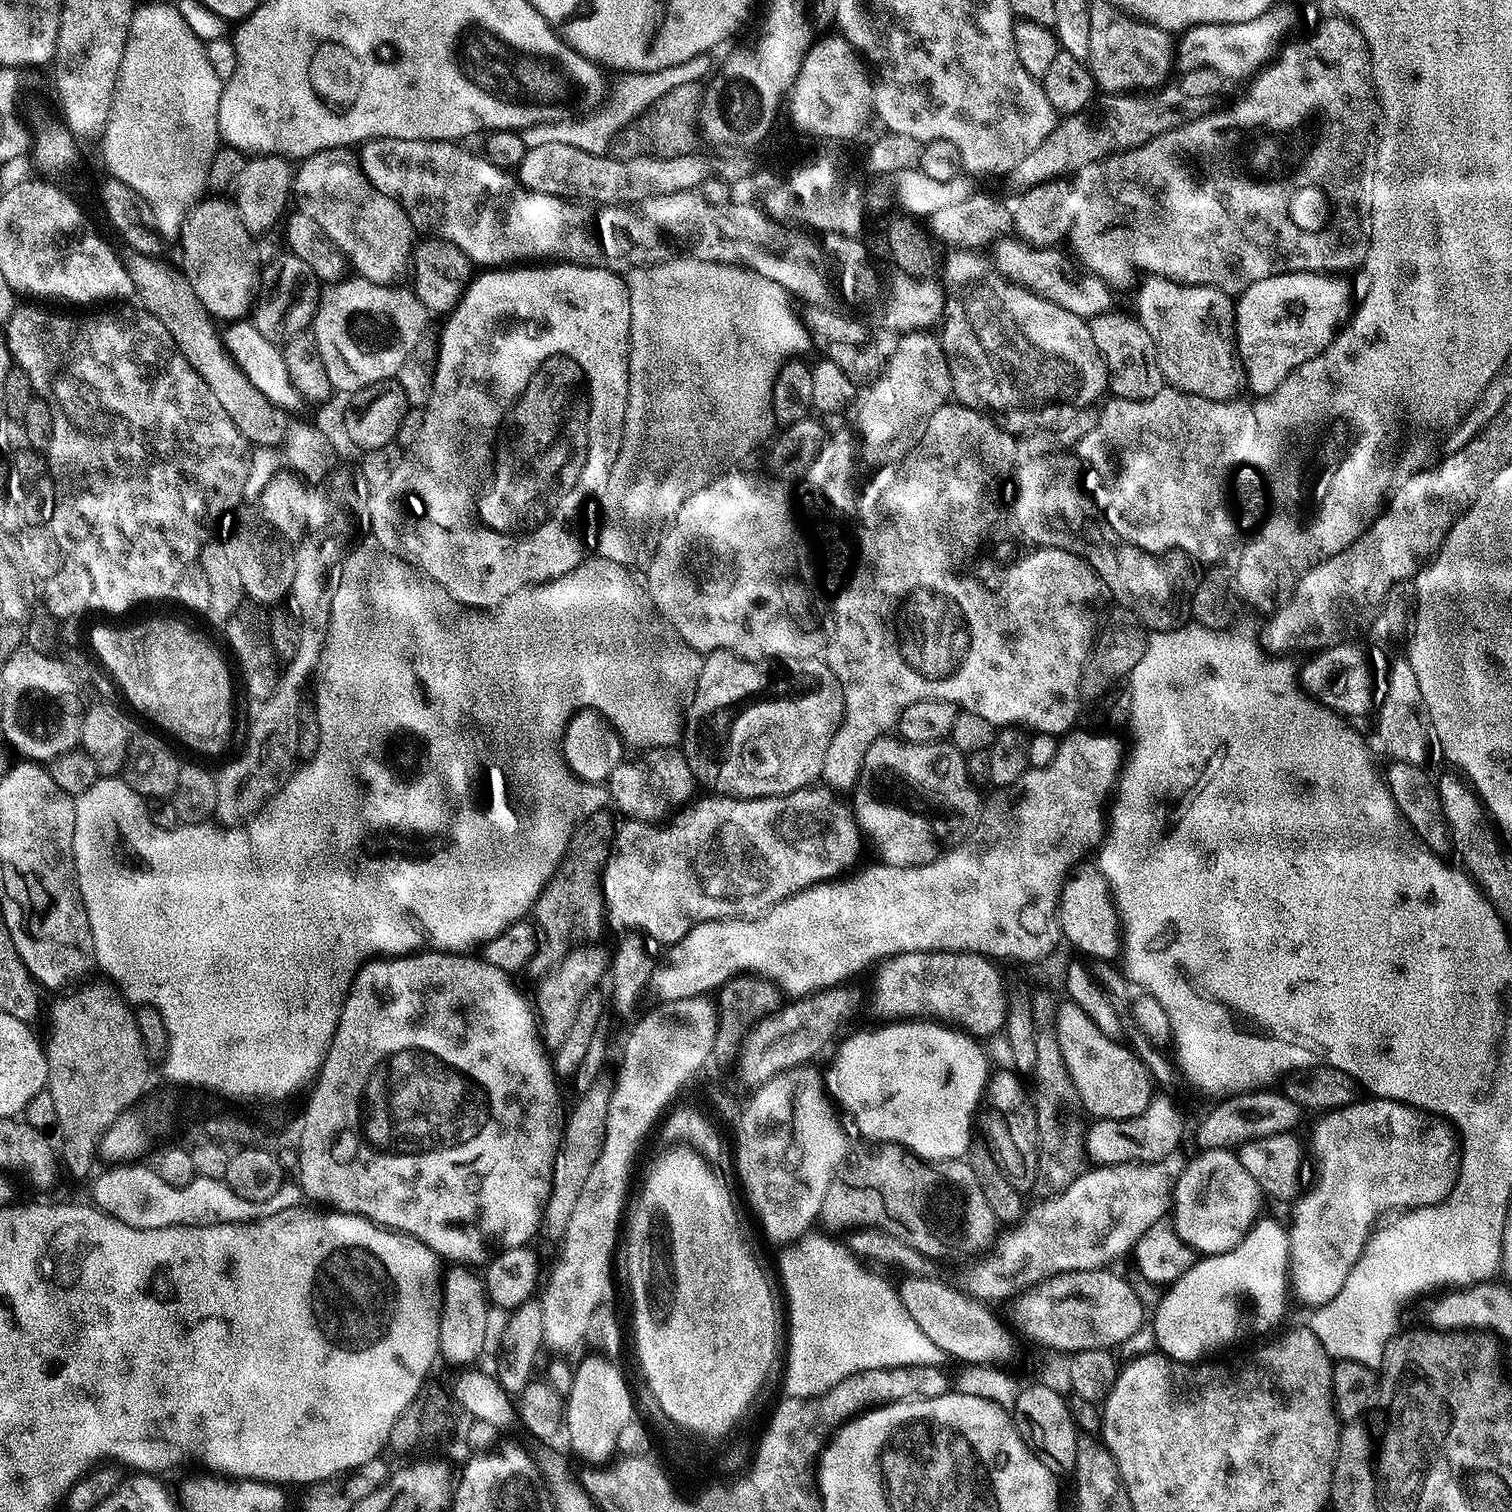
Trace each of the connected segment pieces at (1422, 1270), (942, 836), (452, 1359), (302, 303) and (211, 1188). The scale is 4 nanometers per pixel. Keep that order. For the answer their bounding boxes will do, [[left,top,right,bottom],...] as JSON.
[[1308,1171,1500,1369],[851,738,982,868],[436,1266,490,1366],[251,254,322,346],[91,1162,302,1228]]

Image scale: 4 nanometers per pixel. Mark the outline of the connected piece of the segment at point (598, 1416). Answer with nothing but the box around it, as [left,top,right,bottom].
[566,1354,634,1466]

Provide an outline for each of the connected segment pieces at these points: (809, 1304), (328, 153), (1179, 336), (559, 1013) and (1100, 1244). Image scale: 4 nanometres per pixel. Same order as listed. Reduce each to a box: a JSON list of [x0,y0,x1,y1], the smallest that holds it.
[[779,1234,945,1397],[291,147,418,286],[1136,276,1246,400],[534,946,609,1046],[962,1154,1185,1302]]

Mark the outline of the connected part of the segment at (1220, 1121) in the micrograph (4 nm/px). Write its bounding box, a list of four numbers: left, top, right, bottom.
[1196,1090,1306,1150]

